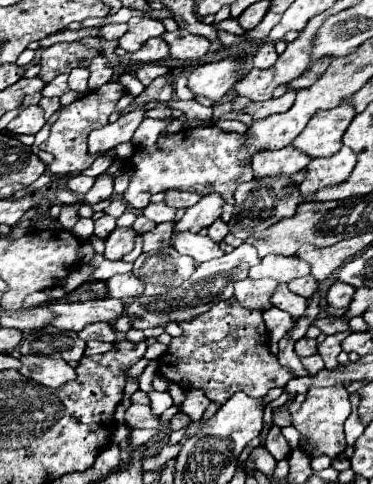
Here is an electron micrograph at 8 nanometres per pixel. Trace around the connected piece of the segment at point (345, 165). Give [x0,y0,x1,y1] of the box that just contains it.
[299,147,357,199]

